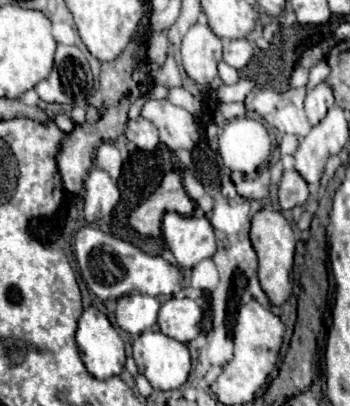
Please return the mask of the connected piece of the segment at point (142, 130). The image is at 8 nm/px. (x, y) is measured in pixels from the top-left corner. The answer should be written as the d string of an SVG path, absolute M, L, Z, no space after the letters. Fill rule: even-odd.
M142 116L136 120L128 120L124 134L140 150L154 150L156 144L160 142L158 140L158 128L150 120L144 120Z

